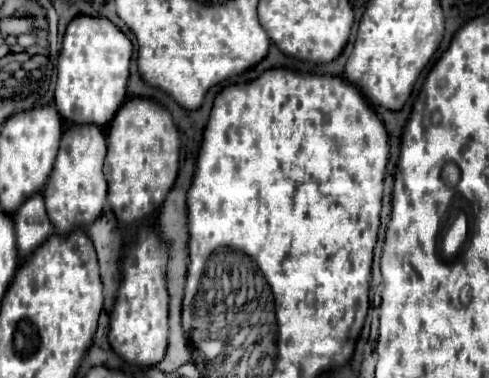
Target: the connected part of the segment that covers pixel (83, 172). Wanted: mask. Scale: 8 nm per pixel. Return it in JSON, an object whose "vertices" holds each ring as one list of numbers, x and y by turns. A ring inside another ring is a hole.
{"vertices":[[68,125,62,133,62,145,54,163,54,173,44,189,44,201,50,221,58,233,70,233,76,227,90,225,104,209,106,203,106,179,102,173,106,157,106,135,94,125]]}

